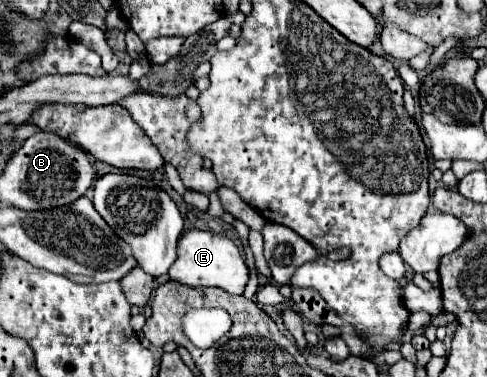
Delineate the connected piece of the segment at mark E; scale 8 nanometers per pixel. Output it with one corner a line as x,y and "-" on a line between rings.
191,229
185,231
177,241
177,261
169,269
171,281
189,287
219,287
231,295
243,295
249,281
249,269
241,255
241,249
227,235
217,235
211,231

